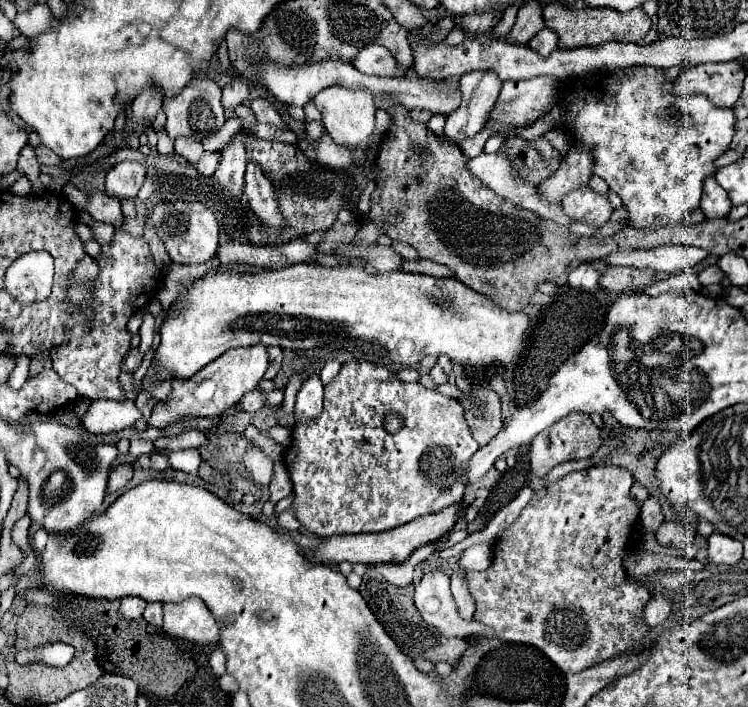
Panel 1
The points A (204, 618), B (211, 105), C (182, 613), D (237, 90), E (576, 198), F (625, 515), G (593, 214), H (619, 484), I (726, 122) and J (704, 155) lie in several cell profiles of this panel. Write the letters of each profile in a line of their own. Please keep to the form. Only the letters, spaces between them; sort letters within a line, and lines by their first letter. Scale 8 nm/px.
A C
B
D
E G
F H
I J

